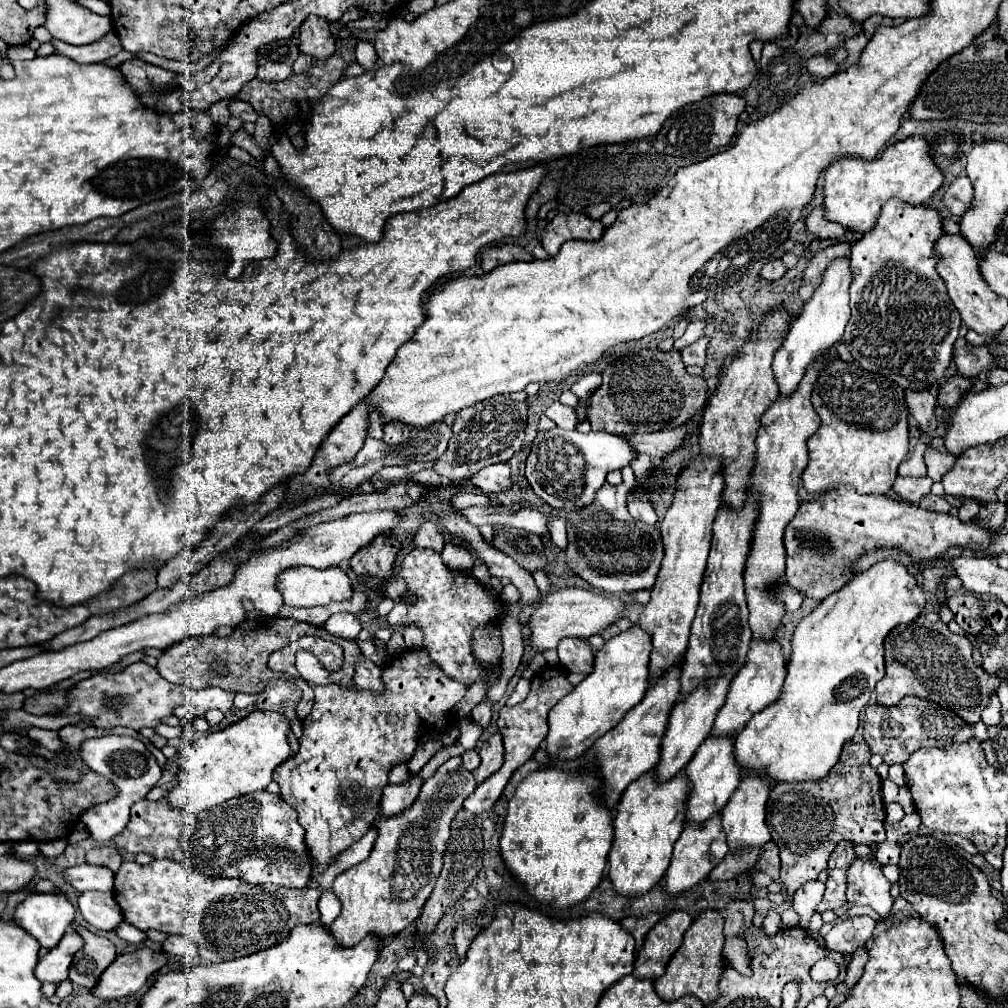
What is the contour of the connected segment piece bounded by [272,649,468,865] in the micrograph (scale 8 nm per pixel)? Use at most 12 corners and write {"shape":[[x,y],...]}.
{"shape":[[426,649],[384,691],[314,685],[300,749],[276,767],[314,865],[380,817],[420,727],[466,685]]}

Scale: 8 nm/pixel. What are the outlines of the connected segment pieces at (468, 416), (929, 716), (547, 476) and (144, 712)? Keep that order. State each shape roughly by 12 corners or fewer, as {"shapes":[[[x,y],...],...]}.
{"shapes":[[[498,395],[462,409],[434,471],[470,479],[522,447],[528,405]],[[920,697],[870,705],[864,741],[884,763],[974,729]],[[538,431],[526,479],[554,509],[592,501],[638,453],[606,431]],[[138,661],[100,671],[64,715],[106,729],[154,727],[178,705],[226,713],[234,693],[172,685]]]}

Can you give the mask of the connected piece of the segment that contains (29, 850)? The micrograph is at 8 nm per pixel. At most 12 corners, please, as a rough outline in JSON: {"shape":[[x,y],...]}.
{"shape":[[21,841],[12,855],[27,857],[38,854],[35,841]]}

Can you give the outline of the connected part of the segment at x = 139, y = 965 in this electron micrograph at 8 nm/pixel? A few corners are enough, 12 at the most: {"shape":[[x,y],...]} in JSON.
{"shape":[[142,947],[118,955],[92,989],[94,997],[128,997],[168,963]]}

